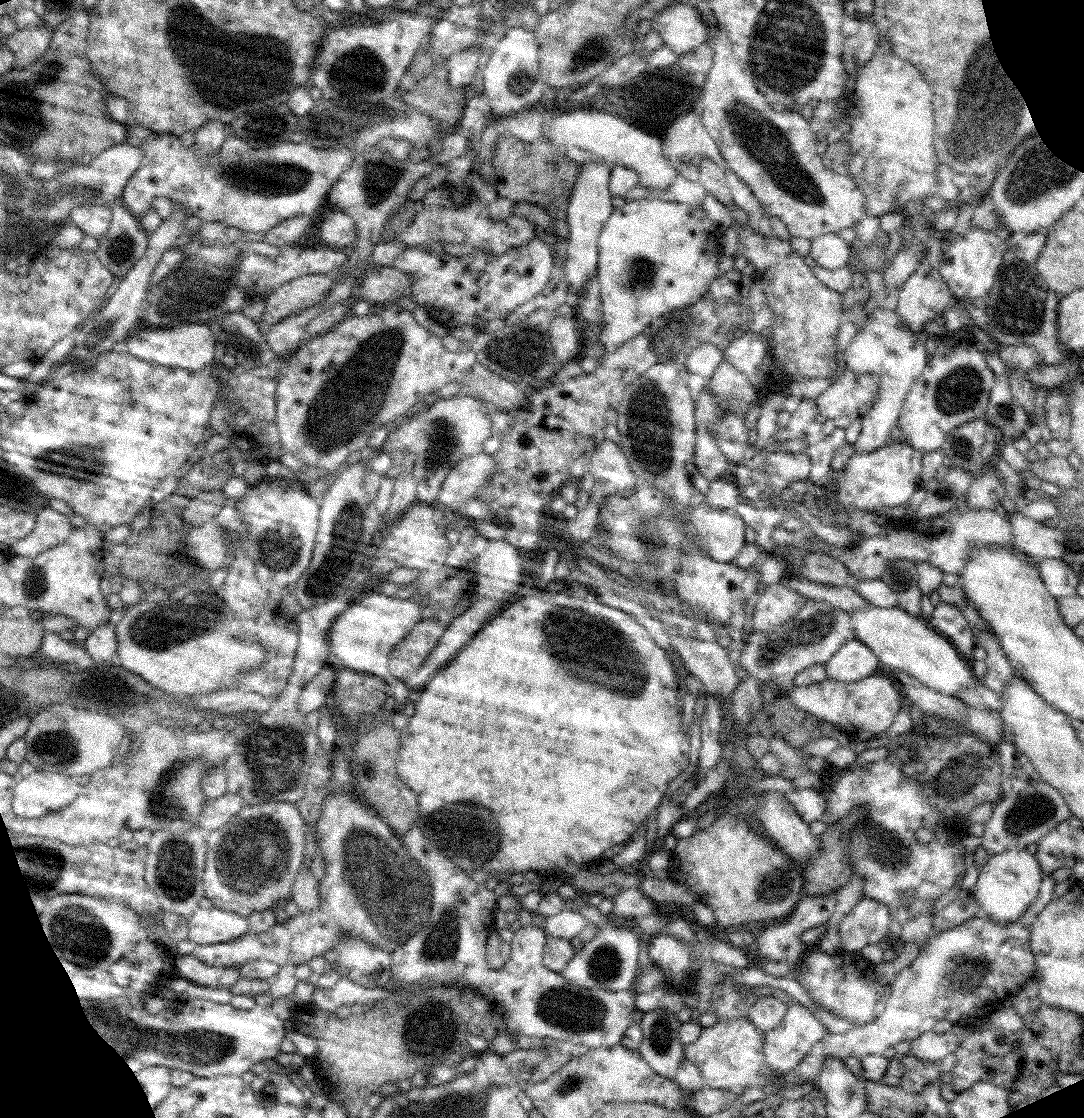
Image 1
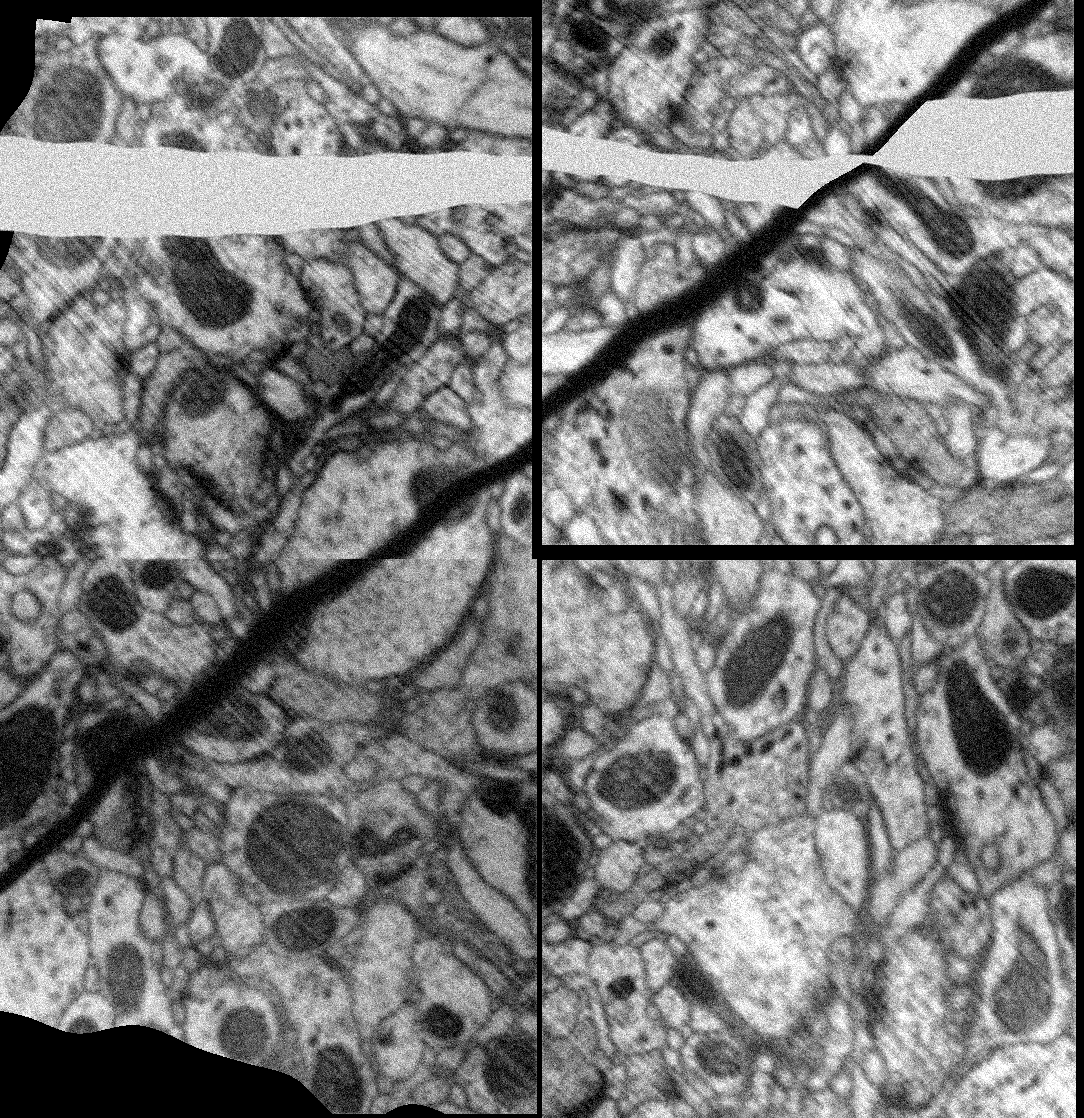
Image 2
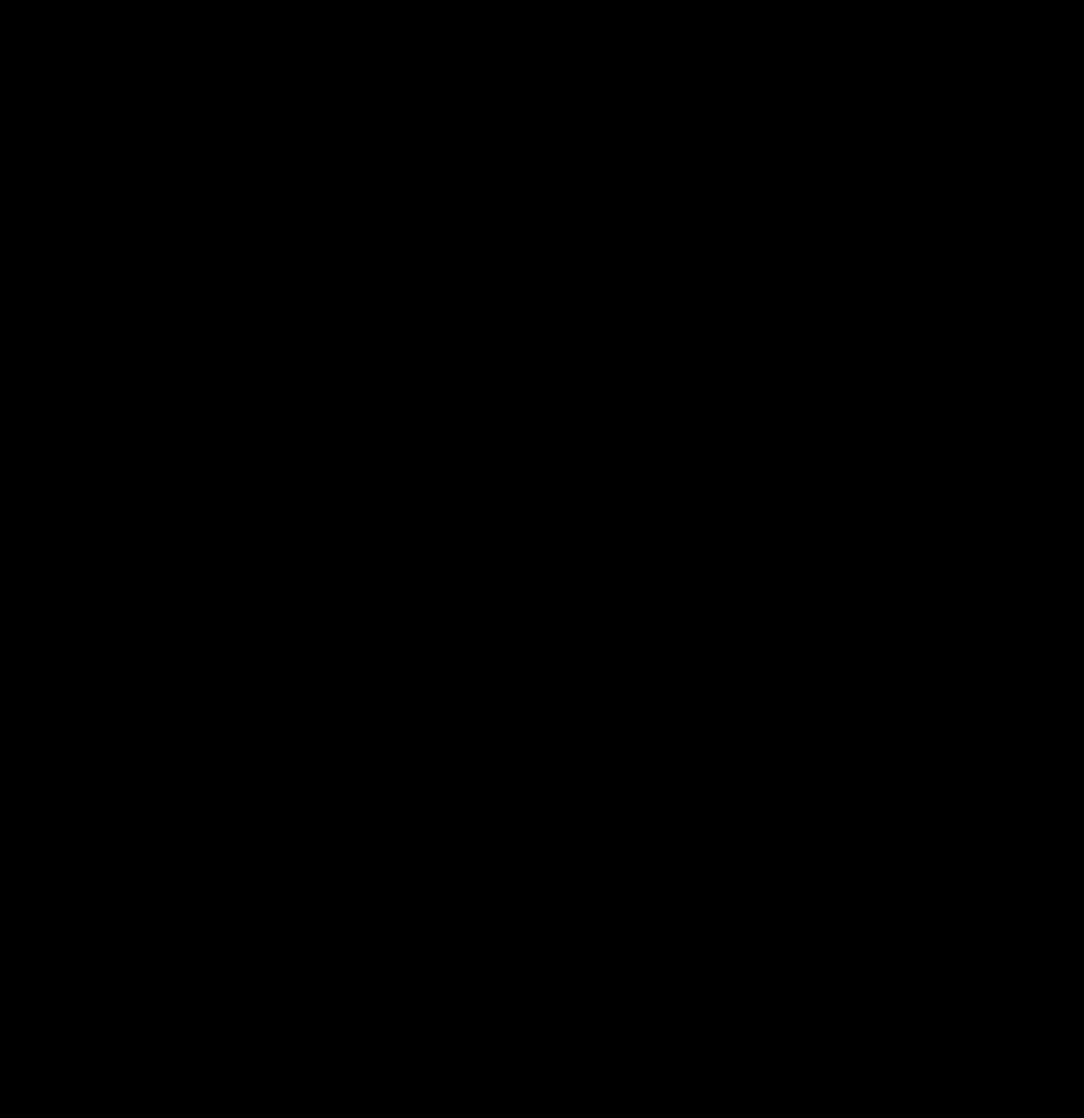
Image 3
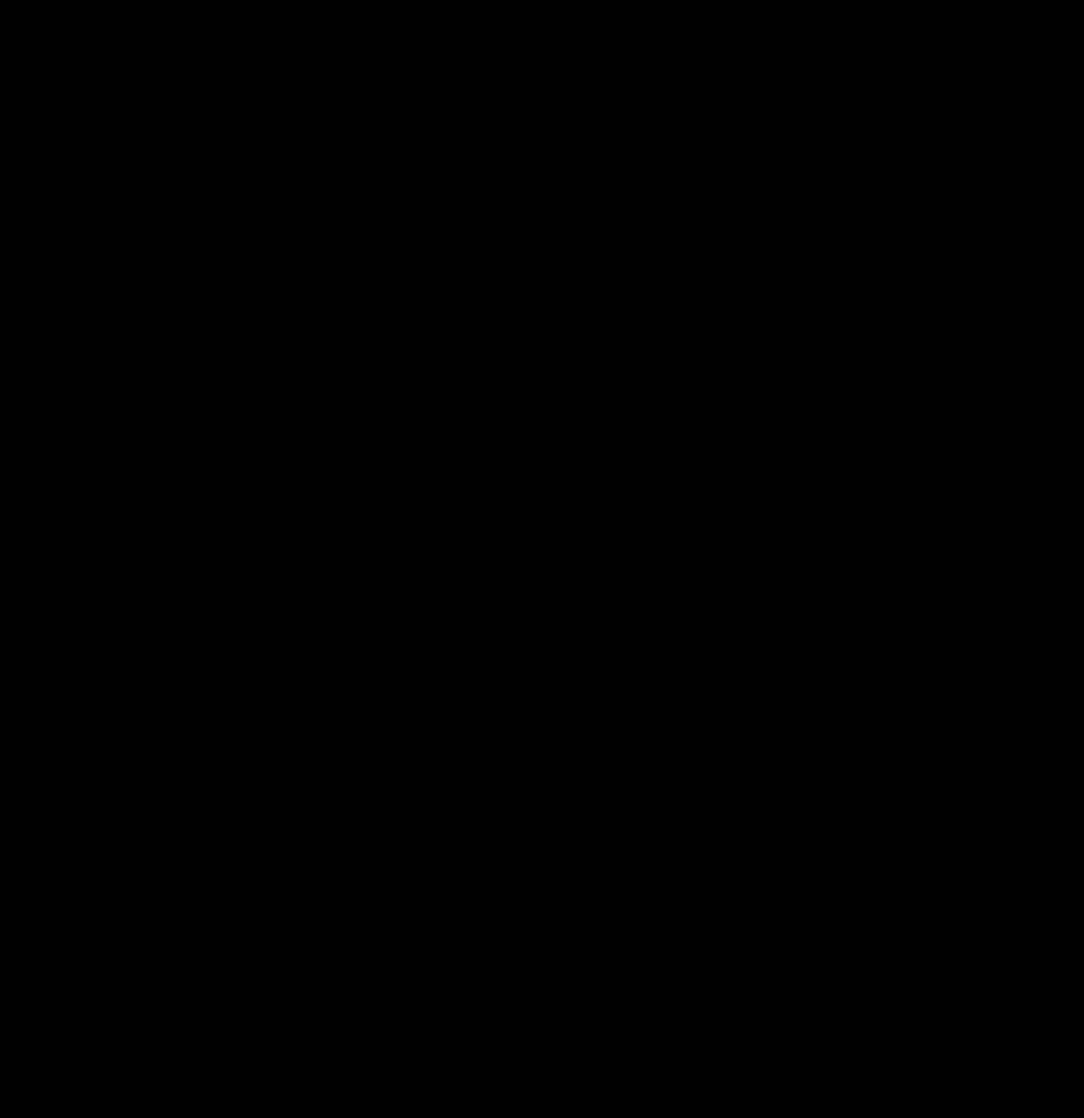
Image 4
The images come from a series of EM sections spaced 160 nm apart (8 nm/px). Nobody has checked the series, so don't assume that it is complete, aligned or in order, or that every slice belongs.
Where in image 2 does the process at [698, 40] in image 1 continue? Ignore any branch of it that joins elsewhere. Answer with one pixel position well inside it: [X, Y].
[1048, 285]

